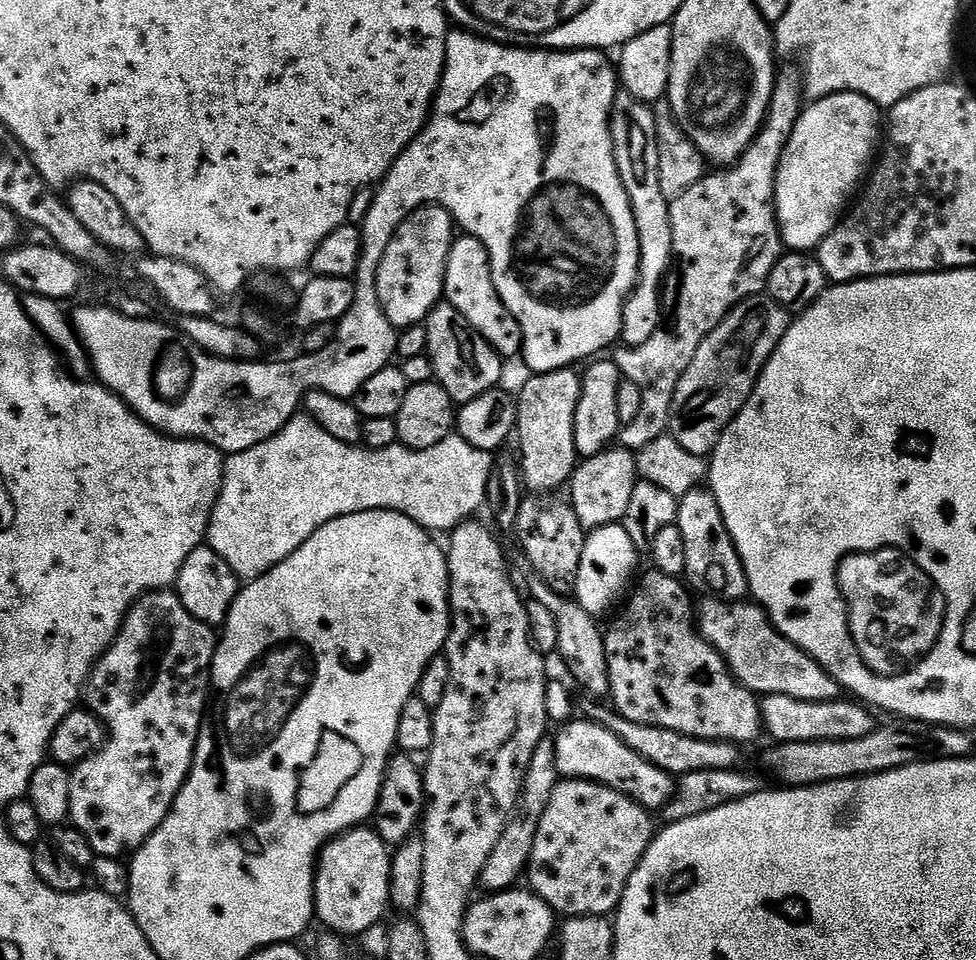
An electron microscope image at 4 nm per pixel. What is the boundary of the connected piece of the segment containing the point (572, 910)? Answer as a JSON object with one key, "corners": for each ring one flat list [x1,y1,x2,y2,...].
{"corners":[[561,779,554,786,554,794,550,794,542,822,538,822,538,834,534,834,532,861,526,869,527,887,544,899,553,912,564,918,615,913,634,870,652,845,652,816,649,809,636,803,631,796,614,790,609,784,596,784,593,780]]}

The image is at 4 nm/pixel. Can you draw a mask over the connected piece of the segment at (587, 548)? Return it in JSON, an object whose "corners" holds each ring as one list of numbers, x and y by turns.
{"corners":[[623,523,607,524,601,528,591,529,584,537,584,549,574,589,574,599,580,603,582,610,597,618,603,617,603,612,611,613,612,603,616,599,617,601,621,599,620,591,624,587,627,589,637,575,636,556,638,550,634,542,630,542,630,534,626,534]]}

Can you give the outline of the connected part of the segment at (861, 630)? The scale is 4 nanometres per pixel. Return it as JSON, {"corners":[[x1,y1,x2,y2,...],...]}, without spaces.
{"corners":[[899,548,853,552,841,560,836,583,848,606,852,637,870,670,880,676,896,676,930,659,930,650,942,634,946,598,911,555]]}

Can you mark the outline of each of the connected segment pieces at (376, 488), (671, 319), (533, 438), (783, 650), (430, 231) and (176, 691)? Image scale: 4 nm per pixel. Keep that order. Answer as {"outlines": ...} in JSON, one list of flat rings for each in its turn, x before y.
{"outlines":[[[297,414,266,442,258,442,258,446,250,446,250,450,231,453,225,459,224,481,208,520,206,544,234,570,237,580,247,582,257,580,278,566,278,562,290,558,290,546,306,542,314,530,344,514,389,508,410,518,430,534,448,534,485,504,484,484,494,466,490,460,489,453,472,446,459,434,442,438,442,442,426,449,406,448,399,442,385,448,369,448,342,442,334,438,334,434,328,434,311,416]],[[792,62,785,64,788,65,785,68,783,65,776,73,776,85,764,125,735,164,712,170,716,172,709,171,698,182,694,182,694,186,671,197,668,209,674,263,662,288,662,323,646,342,620,346,614,352,621,377,634,382,634,386,642,390,642,407,638,409,638,415,634,422,621,427,618,437,619,447,627,448,633,454,639,454,646,446,650,446,650,442,654,442,654,438,668,432,674,390,678,390,678,382,686,366,694,362,698,346,728,317,734,305,741,304,748,296,758,296,765,291,770,270,774,270,774,266,780,261,782,241,780,221,776,219,776,175,790,134,802,111,800,99,805,99,806,96,801,69,797,65,795,68,792,65,795,63]],[[571,367,535,373,518,392,516,443,520,446,520,473,523,485,534,494,557,491,570,479,578,463,574,442,574,414,581,394,581,375]],[[704,598,698,604,698,627,701,636,708,643,715,646,716,651,723,656,728,669,744,687,757,694,773,696,774,694,786,694,790,698,810,700,812,702,826,702,827,700,839,700,842,696,840,684,823,666,812,657,807,656,796,644,792,644,783,634,773,626,768,619,767,612,755,602,733,600,731,602,719,598]],[[425,206,414,210,402,222,402,226,398,226,394,238,390,238,390,246,386,246,386,254,382,254,382,262,378,266,376,289,386,318,390,318,390,322,397,330,409,328,415,324,424,324,433,308,441,303,444,296,448,255,452,249,453,239,454,221,452,215,445,208,435,206]],[[153,590,145,592,124,615,124,624,120,627,120,633,117,634,115,640,112,641,112,645,106,649,103,656,92,665,92,672,88,675,86,685,86,704,91,711,95,712,96,717,104,723,106,739,104,746,98,749,93,756,87,756,85,760,81,760,79,764,71,769,68,820,71,827,82,830,82,834,86,834,86,838,90,842,90,846,94,846,97,856,119,856,124,858,129,854,135,854,148,841,150,834,154,834,154,830,158,830,158,826,162,826,166,814,170,814,174,798,178,798,178,790,182,790,182,786,192,769,196,739,201,726,204,725,206,715,204,707,208,704,208,696,210,697,212,659,214,658,217,639,217,633,209,625,203,624,198,618,194,618,189,614,186,606,182,606,182,602,175,591]]]}

